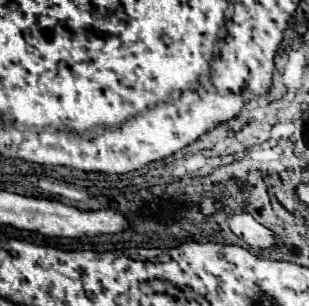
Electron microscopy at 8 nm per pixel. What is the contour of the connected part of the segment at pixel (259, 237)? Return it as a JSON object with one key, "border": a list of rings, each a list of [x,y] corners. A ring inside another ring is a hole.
{"border":[[[248,211],[232,213],[228,217],[228,225],[230,225],[232,233],[236,233],[240,239],[244,239],[252,247],[266,249],[266,247],[270,247],[270,245],[276,243],[274,235],[266,227],[262,227],[260,223],[256,223],[254,217]]]}

